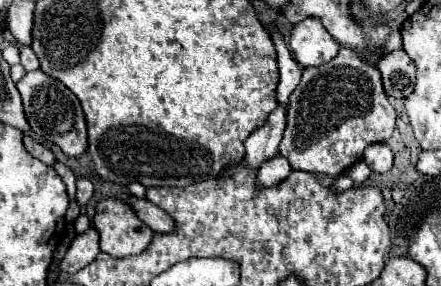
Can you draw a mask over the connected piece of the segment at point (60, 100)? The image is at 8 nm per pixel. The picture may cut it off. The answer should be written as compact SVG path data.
M33 71L33 73L27 73L17 83L17 89L23 97L25 115L27 115L31 129L33 129L35 139L49 141L49 143L57 145L69 157L81 157L87 151L87 145L89 145L87 123L85 123L81 103L61 81L51 79L43 71Z

